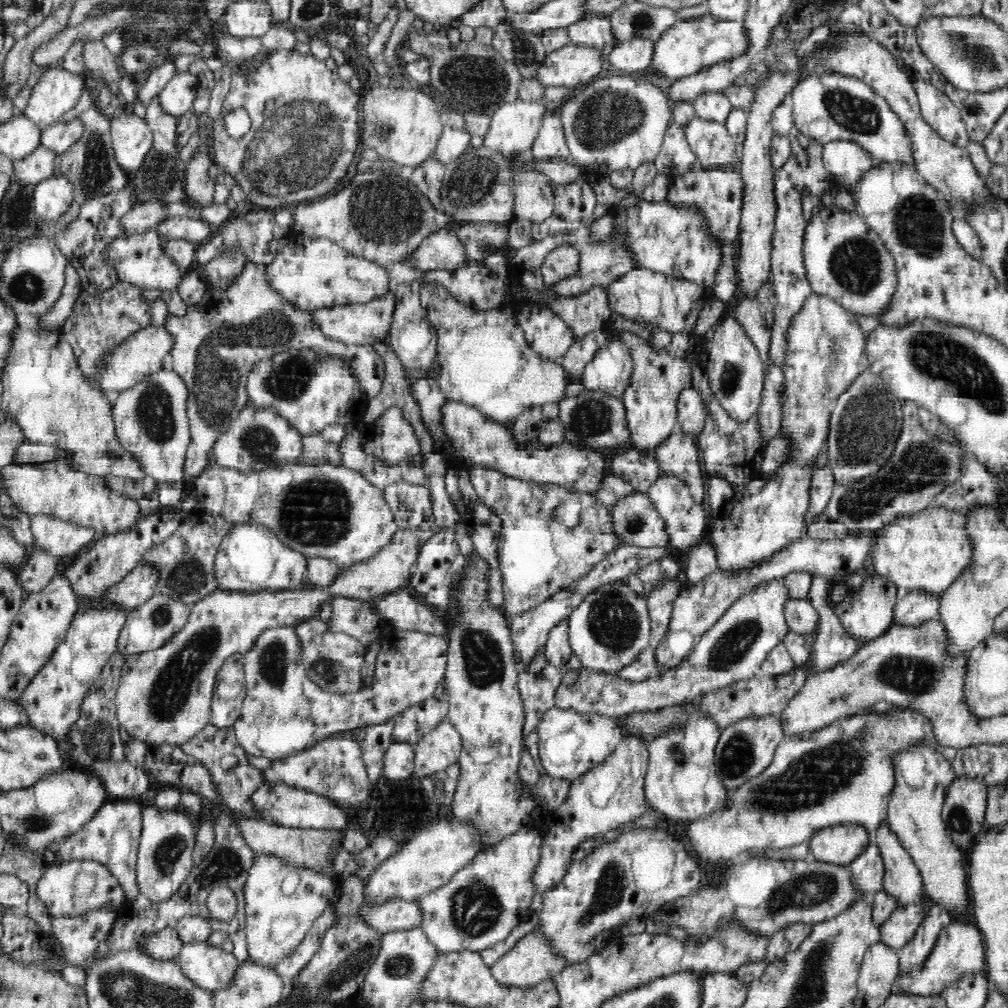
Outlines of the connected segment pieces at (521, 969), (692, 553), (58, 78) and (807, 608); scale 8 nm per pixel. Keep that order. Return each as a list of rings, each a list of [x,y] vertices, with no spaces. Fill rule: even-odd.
[[[534,931],[520,938],[510,951],[491,966],[491,975],[505,989],[519,989],[526,992],[526,990],[534,990],[544,980],[551,979],[554,973],[563,968],[563,962],[553,956],[547,940]]]
[[[706,535],[700,544],[692,546],[688,550],[688,562],[686,562],[686,571],[683,575],[686,585],[696,584],[719,570],[716,555],[710,542],[710,535]]]
[[[59,66],[46,68],[38,83],[33,86],[22,114],[36,125],[49,124],[76,106],[86,85],[82,77],[74,76]]]
[[[807,598],[788,600],[787,606],[784,608],[784,616],[789,626],[789,632],[802,636],[818,632],[820,615]]]

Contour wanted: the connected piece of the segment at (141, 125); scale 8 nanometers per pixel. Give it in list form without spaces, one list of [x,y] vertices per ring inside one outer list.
[[[136,114],[110,120],[115,159],[128,175],[136,172],[152,148],[152,130]]]

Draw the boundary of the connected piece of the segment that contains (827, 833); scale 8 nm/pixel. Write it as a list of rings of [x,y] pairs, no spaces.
[[[836,825],[816,831],[809,842],[811,859],[848,866],[871,842],[860,825]]]

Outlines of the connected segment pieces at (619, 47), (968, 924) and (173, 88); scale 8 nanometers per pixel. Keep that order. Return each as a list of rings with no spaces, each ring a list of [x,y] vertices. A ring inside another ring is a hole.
[[[632,39],[616,43],[612,52],[608,55],[608,60],[612,68],[620,72],[649,72],[653,55],[654,42],[648,40]]]
[[[971,919],[955,920],[940,932],[938,942],[934,944],[934,952],[928,956],[924,968],[914,974],[906,974],[906,976],[898,974],[898,978],[892,986],[892,993],[912,991],[912,993],[920,994],[941,994],[949,982],[960,978],[964,973],[984,971],[986,959],[985,938],[980,927]]]
[[[189,71],[176,72],[157,94],[159,105],[166,114],[174,117],[191,115],[193,102],[199,90],[198,76]]]

